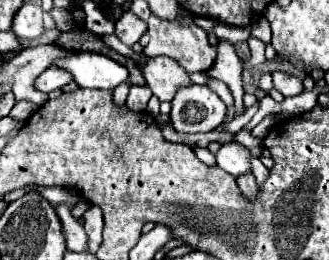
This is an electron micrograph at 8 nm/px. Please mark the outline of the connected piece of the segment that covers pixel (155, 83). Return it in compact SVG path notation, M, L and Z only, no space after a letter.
M156 56L156 58L146 58L144 62L136 64L142 76L146 78L146 84L152 88L154 96L158 96L162 102L170 102L176 94L178 86L192 84L188 78L188 72L178 66L172 58L166 56Z

